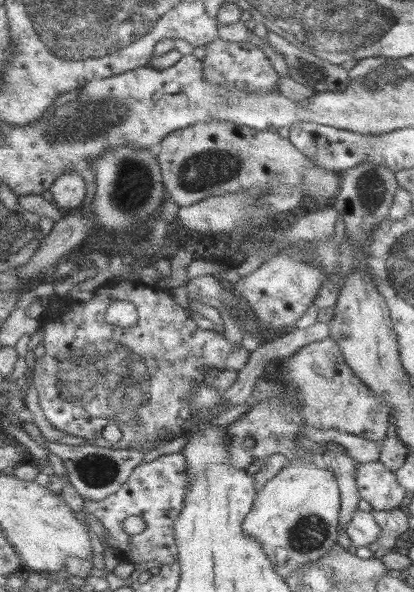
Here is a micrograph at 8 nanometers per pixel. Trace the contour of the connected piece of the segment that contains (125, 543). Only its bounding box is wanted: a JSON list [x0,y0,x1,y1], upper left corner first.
[84,453,189,565]

